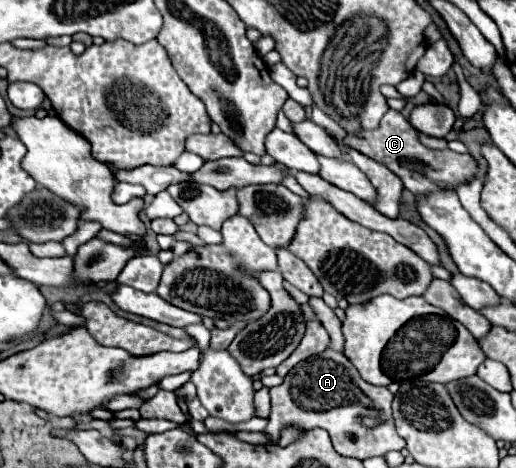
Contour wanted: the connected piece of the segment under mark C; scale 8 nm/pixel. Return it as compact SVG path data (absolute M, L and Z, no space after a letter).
M394 109L386 111L386 115L380 121L380 127L374 131L346 133L340 147L352 147L364 153L366 157L372 157L374 161L386 165L392 173L400 177L404 187L412 193L430 193L434 189L454 189L456 183L468 183L478 173L478 165L468 153L460 155L450 149L434 151L424 147L418 141L418 131L402 117L402 113Z

